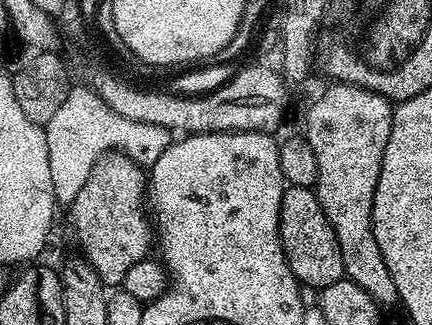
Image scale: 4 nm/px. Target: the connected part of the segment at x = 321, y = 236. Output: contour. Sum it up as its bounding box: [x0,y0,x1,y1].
[280,185,345,291]

